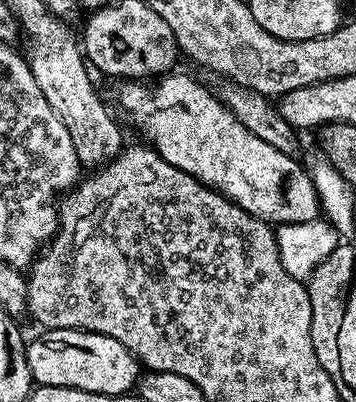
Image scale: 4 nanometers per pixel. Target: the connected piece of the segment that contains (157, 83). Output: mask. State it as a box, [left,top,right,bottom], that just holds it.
[114,70,320,226]

